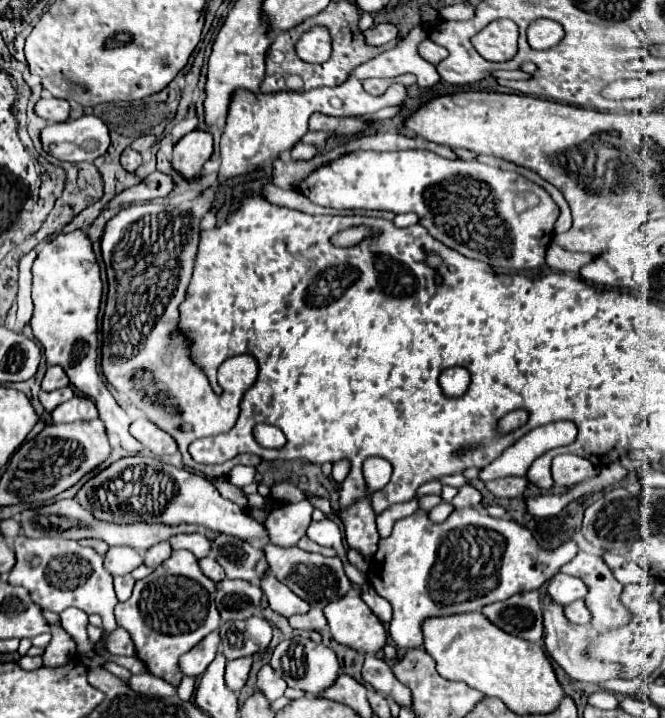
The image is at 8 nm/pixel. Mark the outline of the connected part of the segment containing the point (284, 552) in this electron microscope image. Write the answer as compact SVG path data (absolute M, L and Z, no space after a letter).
M268 543L264 547L264 555L268 561L270 573L274 573L274 577L278 577L282 583L286 583L310 607L314 607L314 603L316 603L320 609L324 609L330 601L336 601L352 591L352 583L346 577L344 569L342 569L342 561L338 557L322 557L318 553L306 553L298 547L284 549L284 547L276 547L272 543Z

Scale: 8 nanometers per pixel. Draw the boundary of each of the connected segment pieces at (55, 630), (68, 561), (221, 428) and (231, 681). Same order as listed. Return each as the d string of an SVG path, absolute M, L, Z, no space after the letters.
M50 625L52 639L44 651L44 665L46 667L60 667L66 665L76 655L76 643L66 633L62 626Z
M16 537L14 551L18 555L18 565L10 571L10 583L26 587L44 609L52 613L62 613L68 607L78 607L86 615L100 615L104 623L104 631L114 631L114 607L118 605L118 597L114 593L112 575L104 567L104 559L90 547L78 545L78 541L62 539L62 537L46 537L46 539L28 539Z
M194 197L190 201L180 203L178 207L166 207L156 203L130 205L118 211L104 227L102 233L102 259L106 263L108 273L108 299L106 311L102 317L102 373L110 385L118 389L122 397L126 397L132 405L142 409L150 421L154 421L160 429L170 433L182 453L182 461L186 467L202 471L208 477L228 475L234 465L256 465L260 459L256 455L238 455L232 461L222 465L198 465L188 453L192 441L202 437L212 437L218 433L226 433L234 427L234 421L240 413L240 399L236 397L218 397L208 379L194 367L188 359L186 341L184 349L180 343L170 341L170 333L178 325L178 305L186 297L186 287L192 275L192 261L198 247L198 221L210 209L210 201L204 197Z
M252 657L228 661L226 663L226 675L224 675L226 677L226 685L232 691L240 691L246 685L246 681L248 681L250 667L252 667Z

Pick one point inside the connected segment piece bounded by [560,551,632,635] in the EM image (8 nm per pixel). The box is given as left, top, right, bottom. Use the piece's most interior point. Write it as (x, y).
(603, 598)

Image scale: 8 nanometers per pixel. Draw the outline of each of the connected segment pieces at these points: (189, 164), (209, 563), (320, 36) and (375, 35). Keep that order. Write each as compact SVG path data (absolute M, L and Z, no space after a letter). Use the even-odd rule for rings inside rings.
M190 131L174 145L174 159L172 165L180 171L186 179L200 175L202 165L212 155L212 135L208 131Z
M206 557L200 561L200 569L214 581L214 583L220 583L222 579L226 579L226 573L222 571L222 567L212 559L212 557Z
M324 25L310 27L296 43L296 55L306 63L326 63L332 53L332 39Z
M380 23L380 25L374 25L372 29L368 29L368 31L364 33L364 39L366 39L366 43L378 47L378 45L382 45L382 43L394 41L396 35L398 35L398 29L396 29L394 25L390 25L390 23Z

